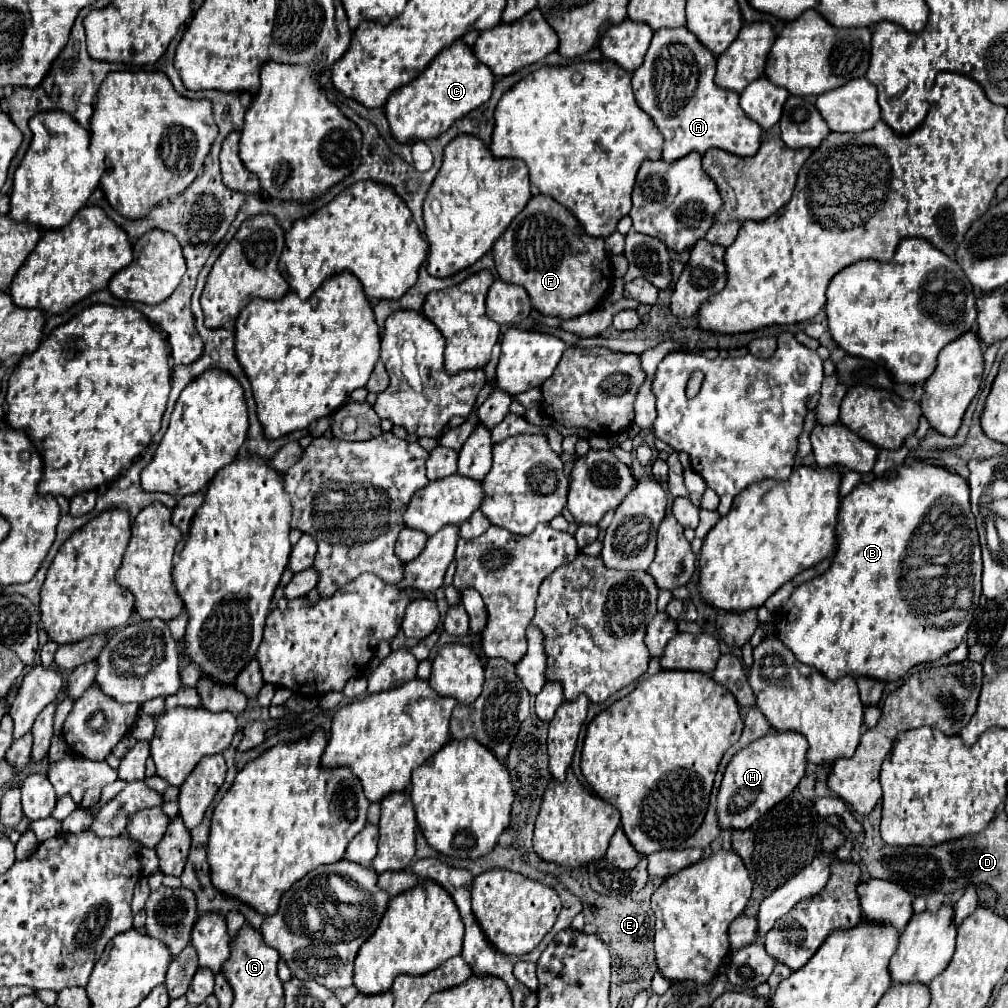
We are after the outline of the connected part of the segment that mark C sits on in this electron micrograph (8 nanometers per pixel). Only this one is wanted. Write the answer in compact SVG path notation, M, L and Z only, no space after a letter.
M457 39L457 43L453 43L449 51L437 55L437 59L433 59L433 63L429 63L429 67L417 79L389 95L389 101L385 103L385 115L393 137L399 143L409 143L441 135L457 119L489 101L493 83L495 77L489 71L489 67L481 65L479 59L473 55L473 49L461 39Z

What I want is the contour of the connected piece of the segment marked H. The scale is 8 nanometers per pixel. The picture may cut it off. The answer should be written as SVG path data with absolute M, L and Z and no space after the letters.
M769 731L765 737L737 751L725 769L717 795L717 815L721 829L747 829L767 809L785 799L799 785L807 771L807 745L809 743L805 743L805 737L797 735L797 731L781 731L781 735L777 735L777 731Z

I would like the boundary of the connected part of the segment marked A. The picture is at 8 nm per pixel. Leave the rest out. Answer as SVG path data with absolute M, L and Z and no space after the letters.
M687 27L655 31L643 65L633 71L633 91L639 107L653 117L665 137L661 155L665 161L677 161L691 151L705 155L711 147L743 157L757 153L761 127L741 111L739 95L717 87L713 79L715 55L701 47Z

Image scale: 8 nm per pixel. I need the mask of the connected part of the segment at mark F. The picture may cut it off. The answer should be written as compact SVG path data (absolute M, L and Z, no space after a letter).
M541 193L529 199L527 207L495 241L491 253L501 281L525 287L533 307L543 315L579 317L595 309L613 283L603 239L585 235L585 229L567 207Z

